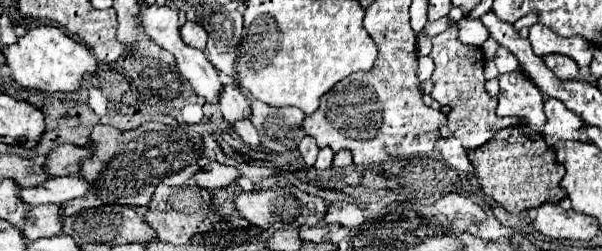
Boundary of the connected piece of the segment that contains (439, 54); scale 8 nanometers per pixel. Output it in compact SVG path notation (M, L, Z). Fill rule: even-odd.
M456 26L448 28L442 34L436 34L432 38L432 52L430 58L434 60L436 68L430 80L434 80L432 92L430 96L434 100L438 100L444 106L450 106L448 112L448 122L446 126L440 128L442 136L454 136L462 142L462 146L466 146L466 150L478 148L482 144L486 144L498 130L508 128L508 126L516 126L520 124L520 118L500 118L496 114L496 98L492 98L484 84L484 54L478 46L464 46L458 38L456 38L458 30Z

